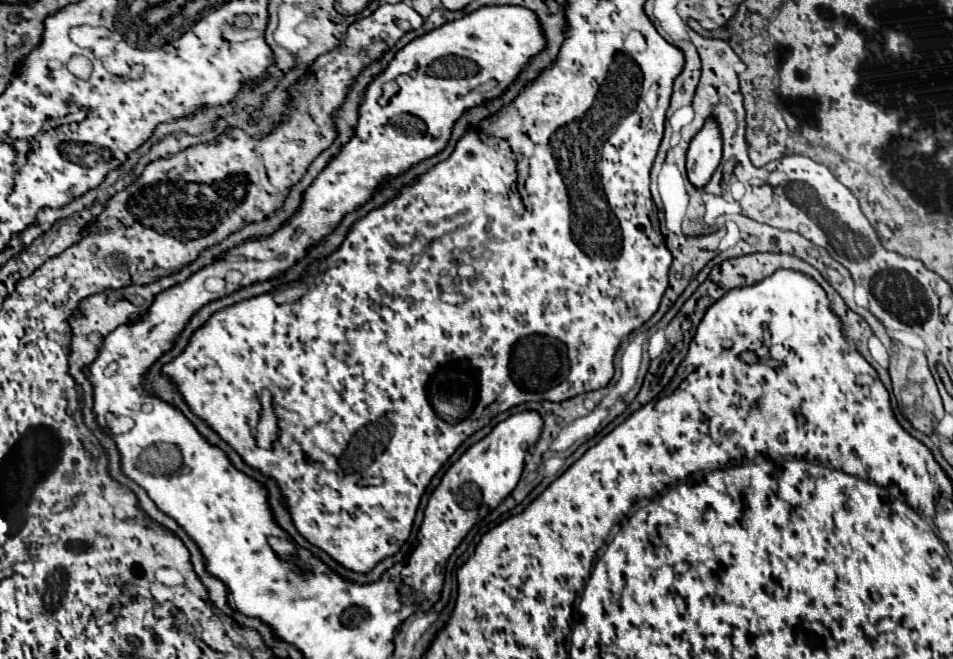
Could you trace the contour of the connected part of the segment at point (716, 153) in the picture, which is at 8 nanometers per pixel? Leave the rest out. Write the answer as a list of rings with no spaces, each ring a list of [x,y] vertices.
[[[709,117],[703,129],[693,137],[687,151],[687,177],[693,185],[705,185],[721,161],[723,139],[715,117]]]

